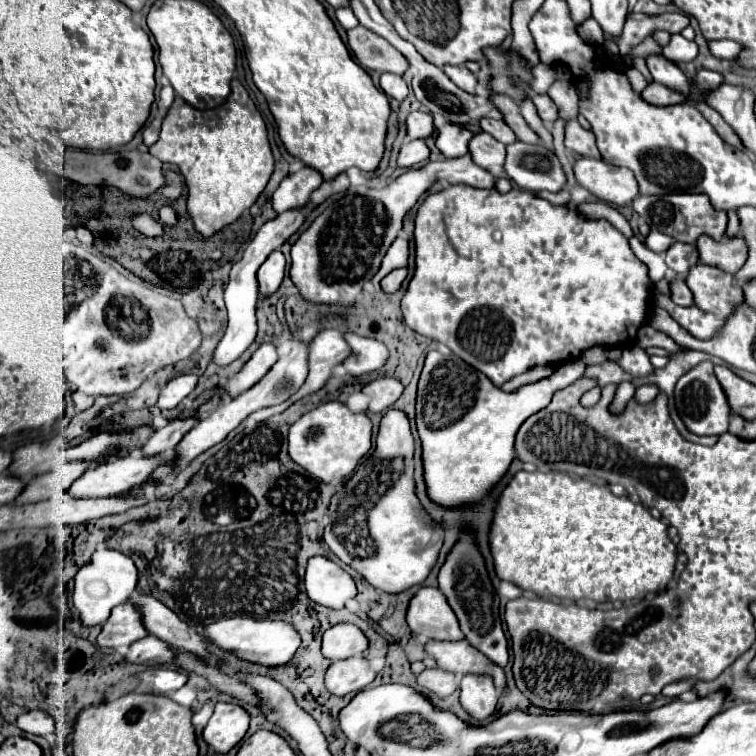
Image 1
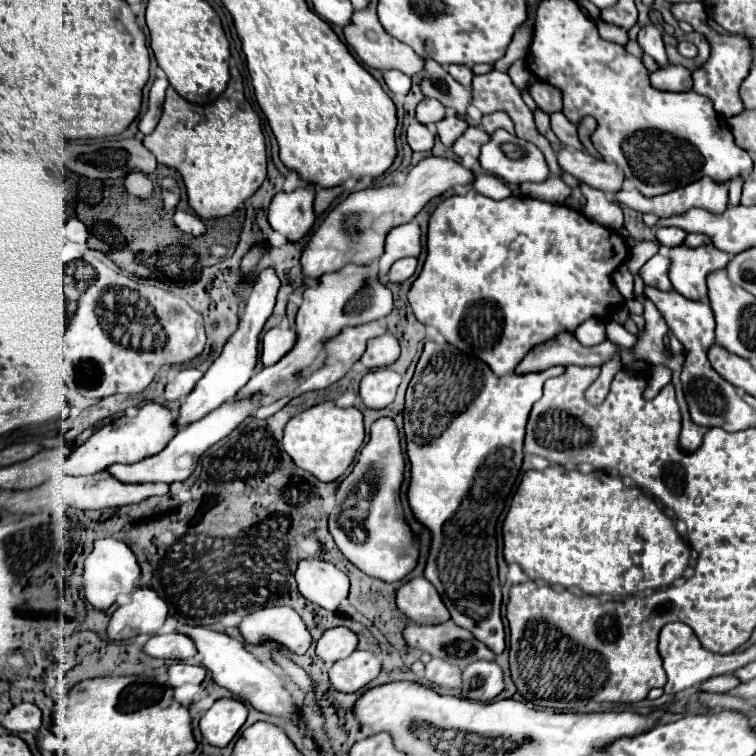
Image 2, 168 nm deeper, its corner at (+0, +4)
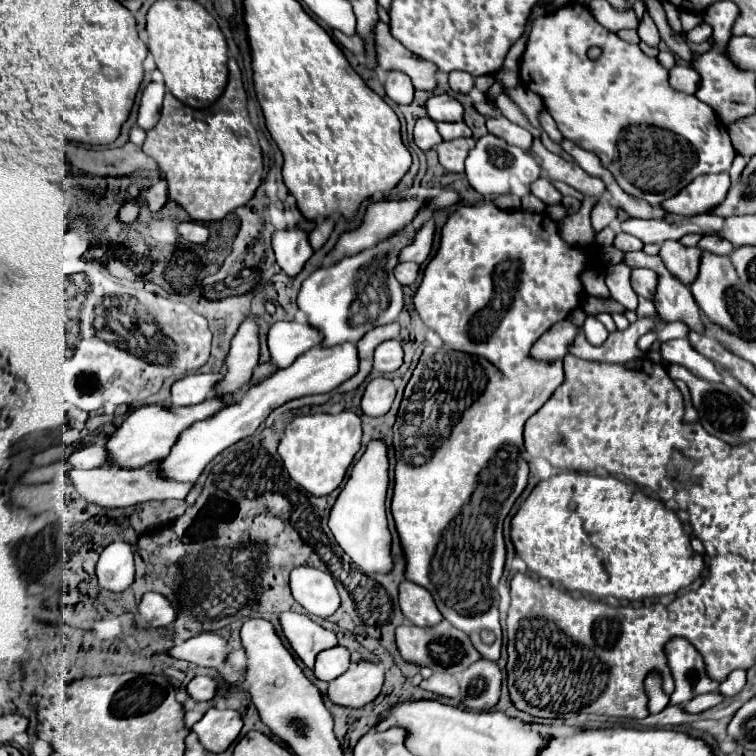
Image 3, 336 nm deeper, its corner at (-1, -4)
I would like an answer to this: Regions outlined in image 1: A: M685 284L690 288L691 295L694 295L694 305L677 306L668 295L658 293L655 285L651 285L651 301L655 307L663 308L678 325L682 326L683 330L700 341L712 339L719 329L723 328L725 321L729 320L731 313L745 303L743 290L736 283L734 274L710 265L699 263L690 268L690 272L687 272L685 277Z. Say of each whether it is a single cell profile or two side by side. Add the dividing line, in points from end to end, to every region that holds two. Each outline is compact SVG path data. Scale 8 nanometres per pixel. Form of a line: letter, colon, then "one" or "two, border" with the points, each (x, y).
A: two, border (694, 305), (697, 305), (704, 311), (713, 313), (724, 321)

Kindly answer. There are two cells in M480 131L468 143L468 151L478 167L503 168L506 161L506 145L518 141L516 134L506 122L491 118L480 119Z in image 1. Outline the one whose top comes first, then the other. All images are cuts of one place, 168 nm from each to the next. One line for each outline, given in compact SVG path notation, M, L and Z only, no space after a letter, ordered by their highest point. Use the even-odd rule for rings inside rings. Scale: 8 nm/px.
M491 118L480 119L481 131L491 134L495 140L502 142L504 145L514 144L518 141L516 134L506 122Z
M481 130L470 139L468 151L472 160L481 168L490 169L493 166L503 168L506 161L506 145Z

